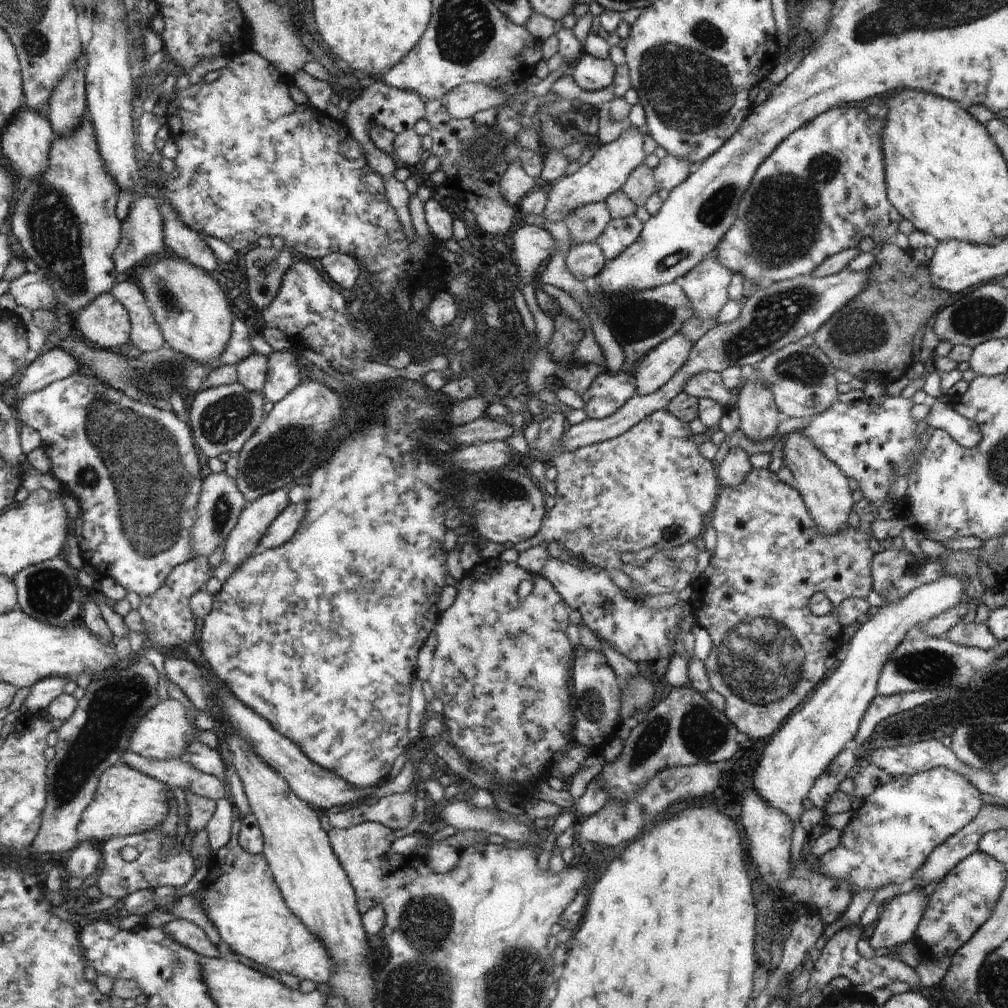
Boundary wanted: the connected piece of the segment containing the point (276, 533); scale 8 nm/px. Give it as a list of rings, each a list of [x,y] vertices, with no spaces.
[[[307,499],[298,504],[289,503],[274,520],[274,523],[268,526],[268,530],[264,532],[264,537],[260,540],[260,544],[256,546],[255,554],[278,548],[278,546],[291,540],[292,536],[296,534],[296,530],[300,528],[300,524],[302,524],[306,508],[308,508]]]

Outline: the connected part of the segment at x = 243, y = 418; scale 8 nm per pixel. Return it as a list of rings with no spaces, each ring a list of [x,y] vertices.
[[[236,382],[200,391],[190,404],[190,432],[193,442],[202,450],[208,459],[219,457],[222,453],[240,453],[242,446],[256,433],[263,422],[262,406],[266,403],[262,394],[246,390]]]

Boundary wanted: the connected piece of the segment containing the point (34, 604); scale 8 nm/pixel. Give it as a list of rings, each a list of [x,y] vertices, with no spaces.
[[[59,557],[22,570],[11,579],[17,592],[18,608],[34,620],[44,620],[52,626],[66,626],[70,622],[79,621],[81,605],[87,592],[79,583],[79,571]]]

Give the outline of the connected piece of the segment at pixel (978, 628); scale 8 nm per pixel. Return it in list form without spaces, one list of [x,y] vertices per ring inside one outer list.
[[[961,620],[948,630],[946,636],[948,636],[948,640],[959,646],[972,646],[980,648],[980,650],[990,650],[999,642],[984,622],[974,621],[968,624]]]

